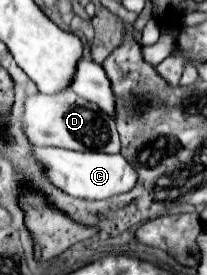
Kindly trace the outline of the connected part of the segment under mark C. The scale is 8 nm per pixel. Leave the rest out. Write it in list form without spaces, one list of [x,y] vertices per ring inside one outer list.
[[[35,148],[35,156],[47,166],[49,180],[63,192],[85,200],[107,200],[131,192],[137,184],[135,168],[121,154],[101,152],[75,152],[61,148]]]

